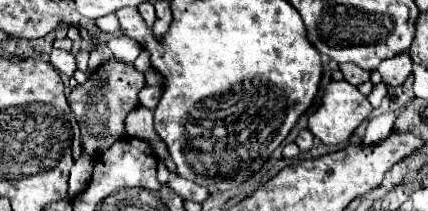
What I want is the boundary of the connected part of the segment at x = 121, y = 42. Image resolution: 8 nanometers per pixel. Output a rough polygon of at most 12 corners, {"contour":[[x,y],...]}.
{"contour":[[129,37],[107,41],[113,57],[133,63],[141,53],[139,43]]}

